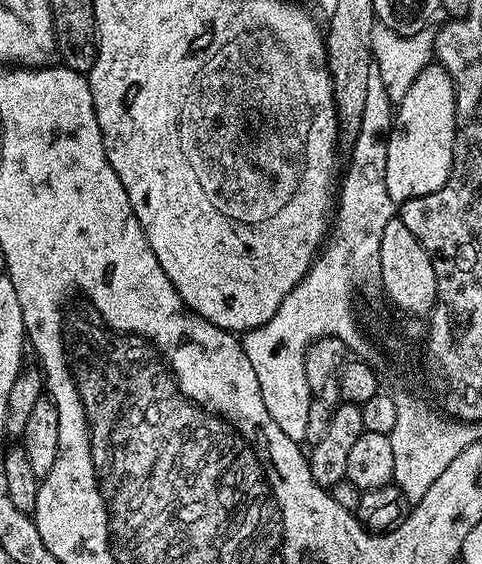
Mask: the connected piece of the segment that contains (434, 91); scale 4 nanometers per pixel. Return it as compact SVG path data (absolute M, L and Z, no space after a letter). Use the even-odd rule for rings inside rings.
M438 63L425 67L404 99L397 104L390 141L386 153L386 191L393 203L399 205L414 197L437 192L449 179L453 165L453 145L456 143L456 89L449 74Z

